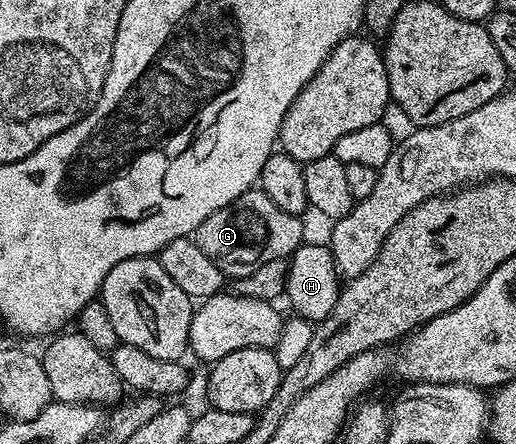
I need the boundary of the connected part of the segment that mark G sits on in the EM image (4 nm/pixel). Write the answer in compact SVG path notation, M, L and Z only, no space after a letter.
M252 190L229 202L229 206L221 206L221 210L209 214L209 218L197 226L193 238L201 251L217 262L224 277L234 278L253 274L253 270L265 266L265 262L287 260L304 243L303 222L298 216L285 214L285 210L261 190Z

